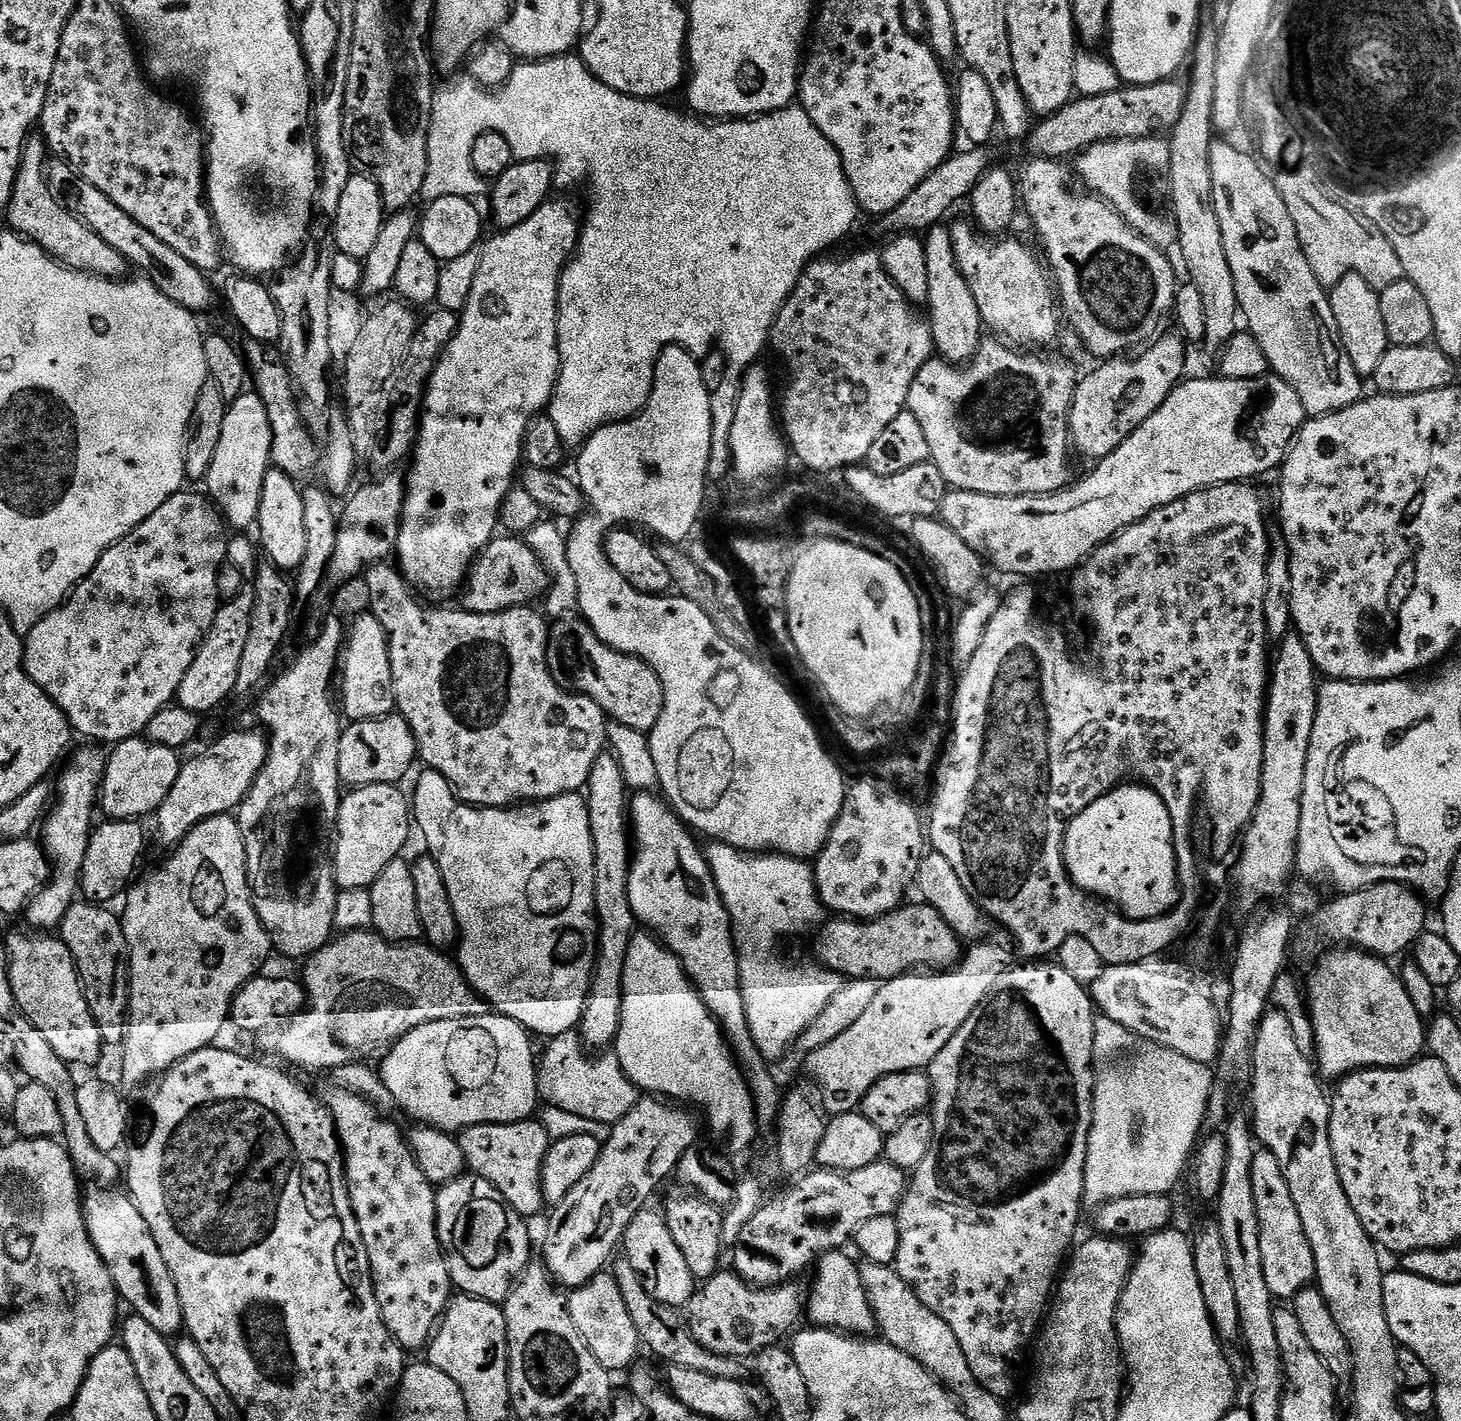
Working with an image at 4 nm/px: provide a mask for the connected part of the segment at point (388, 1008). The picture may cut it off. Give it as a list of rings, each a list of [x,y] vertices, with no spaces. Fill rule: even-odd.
[[[372,930],[345,931],[329,940],[322,951],[307,957],[302,975],[306,1007],[297,1016],[269,1031],[263,1037],[264,1044],[270,1051],[277,1052],[282,1059],[300,1068],[328,1072],[331,1068],[344,1068],[347,1064],[360,1064],[363,1060],[379,1061],[406,1033],[423,1024],[489,1015],[489,1005],[464,977],[459,963],[448,956],[451,955],[427,942],[394,944]]]

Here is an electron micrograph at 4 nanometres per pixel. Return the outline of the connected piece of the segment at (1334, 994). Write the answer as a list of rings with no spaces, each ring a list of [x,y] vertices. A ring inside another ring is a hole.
[[[1337,946],[1315,961],[1316,969],[1306,984],[1307,1007],[1316,1040],[1314,1060],[1325,1077],[1343,1078],[1349,1072],[1370,1068],[1402,1068],[1425,1051],[1426,1024],[1414,1010],[1403,979],[1387,959],[1361,952],[1355,946]]]

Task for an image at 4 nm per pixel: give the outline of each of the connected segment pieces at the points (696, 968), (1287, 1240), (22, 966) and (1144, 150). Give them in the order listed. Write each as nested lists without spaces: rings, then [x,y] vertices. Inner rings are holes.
[[[637,792],[630,800],[630,832],[634,837],[634,855],[628,871],[630,906],[637,921],[657,932],[659,943],[679,958],[696,993],[724,1029],[741,1069],[747,1073],[757,1121],[761,1125],[775,1125],[782,1091],[779,1082],[764,1069],[764,1055],[752,1041],[740,989],[740,954],[736,950],[732,920],[714,882],[705,849],[696,845],[693,829],[672,811],[667,799],[657,796],[652,792]]]
[[[1267,1150],[1257,1151],[1251,1178],[1254,1182],[1254,1206],[1258,1210],[1266,1286],[1270,1286],[1270,1294],[1277,1301],[1288,1302],[1315,1281],[1314,1250],[1306,1230],[1302,1230],[1302,1218],[1298,1218],[1298,1206],[1294,1206],[1294,1197],[1290,1195],[1290,1186],[1286,1186],[1278,1158],[1274,1158],[1274,1154]]]
[[[27,931],[12,932],[6,937],[8,973],[14,998],[22,1014],[30,1018],[42,1038],[50,1042],[50,1046],[65,1062],[72,1066],[92,1064],[100,1056],[102,1041],[84,997],[84,988],[80,984],[74,958],[63,940],[55,935]]]
[[[1147,136],[1133,140],[1103,140],[1085,148],[1075,157],[1074,172],[1087,191],[1099,196],[1101,200],[1107,200],[1113,210],[1135,232],[1142,234],[1157,248],[1171,249],[1171,244],[1173,247],[1177,243],[1176,221],[1167,215],[1164,217],[1159,216],[1156,212],[1151,212],[1140,201],[1140,196],[1136,193],[1136,171],[1139,170],[1140,164],[1145,164],[1152,172],[1167,173],[1170,166],[1168,140],[1160,136]]]

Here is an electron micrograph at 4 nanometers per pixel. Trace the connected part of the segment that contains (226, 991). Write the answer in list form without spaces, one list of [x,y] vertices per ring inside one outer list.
[[[225,814],[206,818],[186,834],[180,843],[171,849],[168,861],[161,866],[157,872],[149,874],[145,880],[137,879],[135,883],[127,889],[126,897],[128,901],[124,904],[122,911],[122,923],[126,942],[128,943],[128,971],[132,973],[132,993],[128,999],[128,1033],[124,1035],[122,1051],[124,1051],[124,1084],[128,1088],[136,1088],[139,1084],[144,1084],[148,1079],[159,1078],[177,1064],[182,1058],[194,1054],[203,1048],[213,1047],[220,1036],[220,1031],[227,1025],[230,1020],[232,1011],[232,1000],[236,996],[237,990],[252,979],[261,971],[260,968],[268,960],[268,952],[273,951],[272,939],[269,938],[268,932],[262,926],[258,914],[254,910],[252,901],[252,887],[248,884],[248,848],[242,838],[240,821],[235,815]]]

